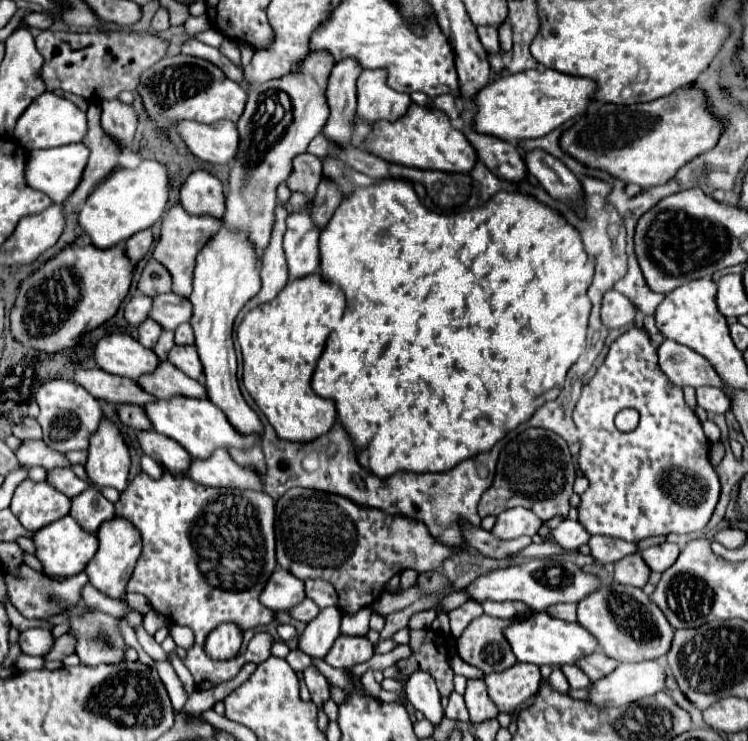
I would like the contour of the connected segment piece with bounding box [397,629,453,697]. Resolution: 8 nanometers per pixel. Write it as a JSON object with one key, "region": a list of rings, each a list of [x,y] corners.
{"region":[[[421,629],[411,631],[413,653],[409,659],[399,661],[399,669],[405,677],[409,677],[413,671],[429,671],[433,679],[437,681],[439,693],[449,697],[453,691],[453,669],[449,667],[449,641],[441,633],[433,629]]]}

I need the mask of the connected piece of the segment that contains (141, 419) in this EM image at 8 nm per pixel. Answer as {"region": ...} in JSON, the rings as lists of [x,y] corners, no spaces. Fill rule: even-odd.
{"region":[[[119,405],[117,407],[117,413],[119,413],[119,421],[135,431],[145,431],[145,429],[151,429],[149,427],[149,417],[145,415],[145,409],[143,407],[137,407],[137,405]]]}

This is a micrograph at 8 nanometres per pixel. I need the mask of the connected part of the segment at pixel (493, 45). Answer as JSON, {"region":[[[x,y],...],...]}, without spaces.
{"region":[[[477,27],[477,35],[483,43],[483,47],[489,51],[489,53],[499,53],[501,51],[501,45],[499,45],[499,33],[497,33],[497,27]]]}

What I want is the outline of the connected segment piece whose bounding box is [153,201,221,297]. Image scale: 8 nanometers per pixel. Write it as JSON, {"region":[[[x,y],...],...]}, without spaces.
{"region":[[[173,203],[161,223],[161,237],[153,247],[153,259],[163,263],[171,277],[173,277],[173,293],[181,297],[191,295],[191,281],[193,281],[193,269],[195,269],[195,257],[201,251],[201,247],[219,231],[221,221],[213,219],[211,215],[189,215],[181,203]]]}

